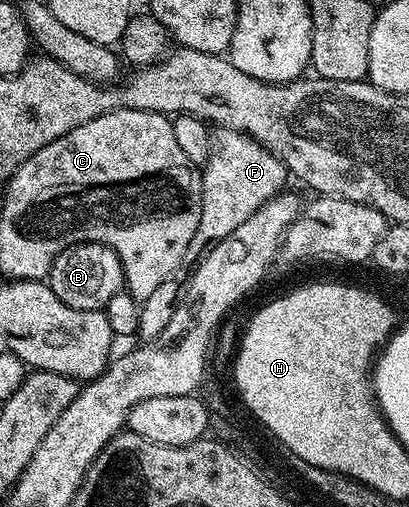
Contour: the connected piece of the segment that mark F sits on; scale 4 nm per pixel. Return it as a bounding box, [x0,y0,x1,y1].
[185,129,287,267]

